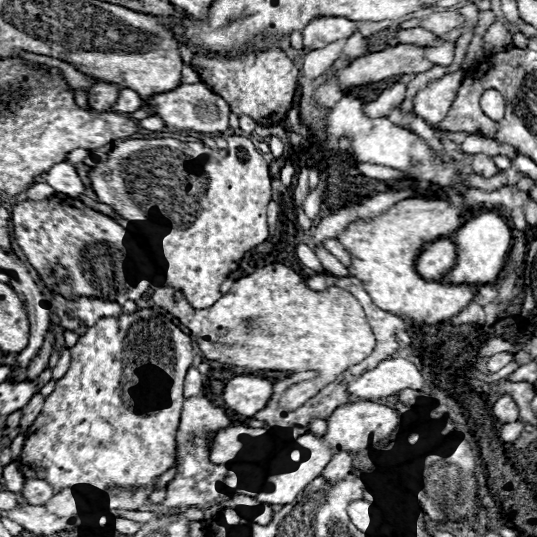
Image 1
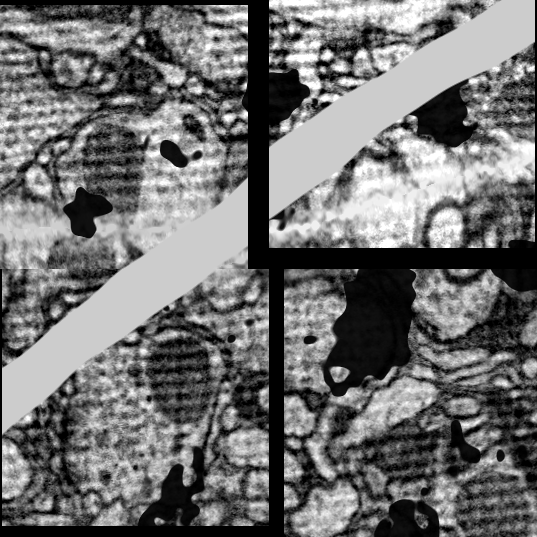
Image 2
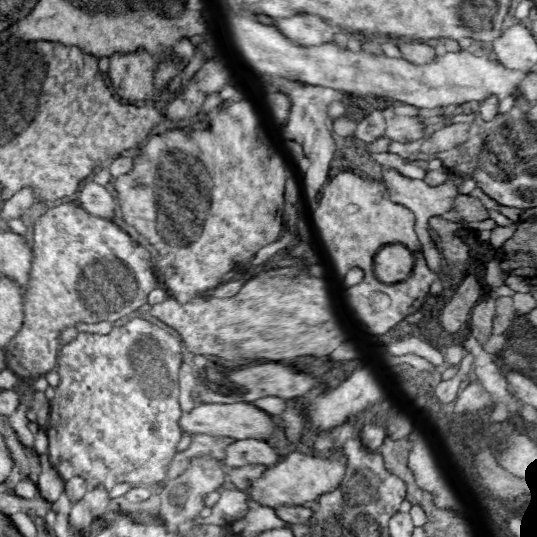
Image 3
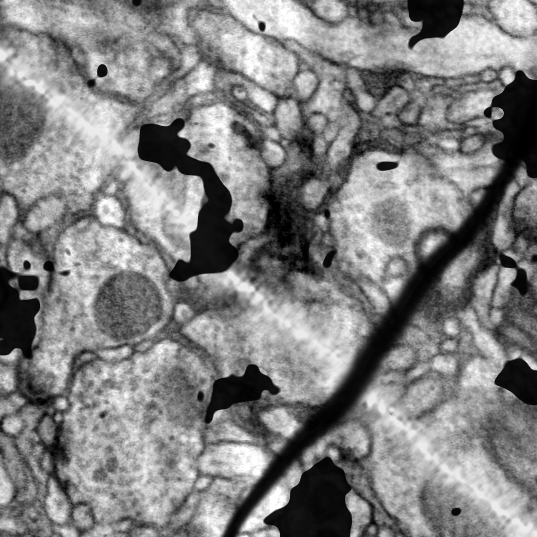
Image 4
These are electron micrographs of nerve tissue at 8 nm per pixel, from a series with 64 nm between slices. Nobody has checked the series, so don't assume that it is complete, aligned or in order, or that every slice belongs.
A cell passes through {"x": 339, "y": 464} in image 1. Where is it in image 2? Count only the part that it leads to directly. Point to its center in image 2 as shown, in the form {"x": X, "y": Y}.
{"x": 376, "y": 479}

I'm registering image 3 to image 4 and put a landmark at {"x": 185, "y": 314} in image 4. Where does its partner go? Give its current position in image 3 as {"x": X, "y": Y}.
{"x": 158, "y": 299}

